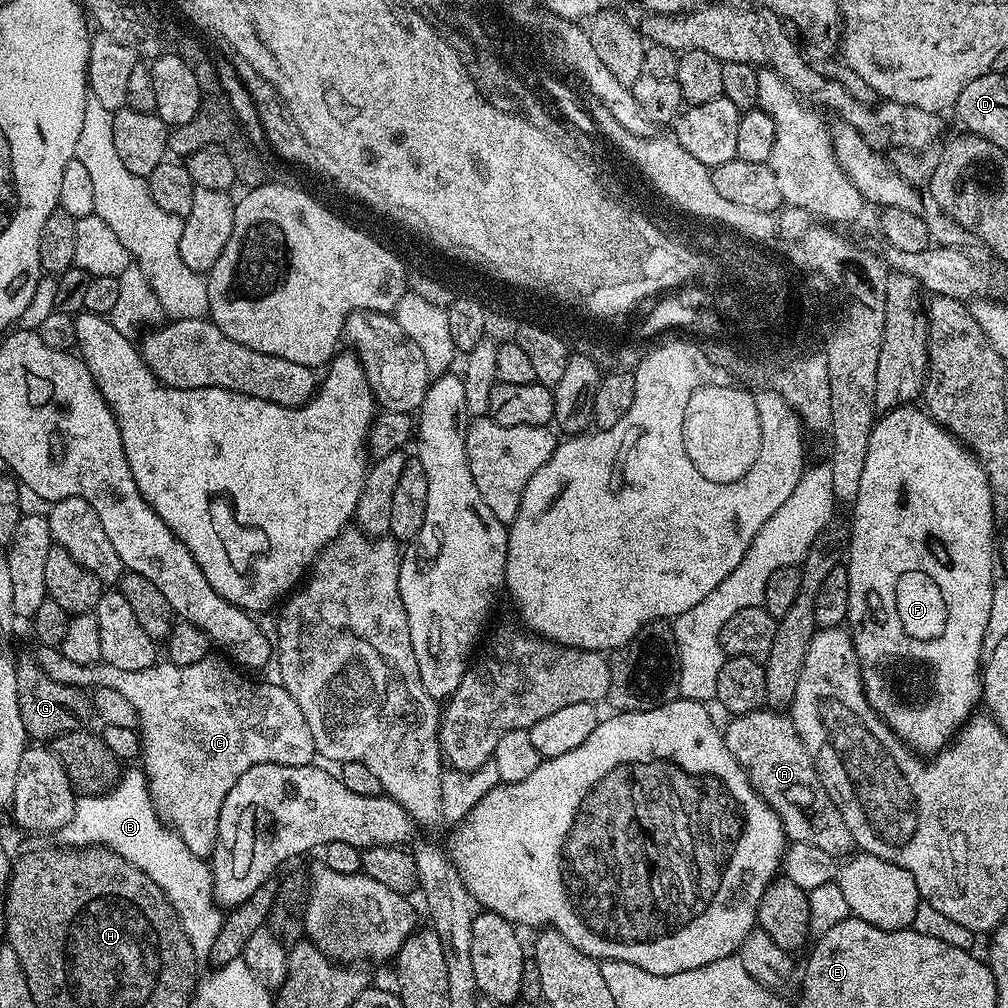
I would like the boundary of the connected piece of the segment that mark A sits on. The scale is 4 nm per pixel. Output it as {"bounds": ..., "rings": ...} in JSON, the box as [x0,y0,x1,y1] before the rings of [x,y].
{"bounds":[722,710,854,857],"rings":[[[761,710],[747,712],[741,716],[732,716],[729,721],[729,724],[723,725],[722,728],[726,750],[734,754],[738,766],[742,766],[742,770],[748,775],[752,789],[769,804],[774,814],[778,814],[785,837],[789,841],[800,841],[818,846],[819,849],[826,850],[827,854],[833,857],[847,857],[854,848],[850,826],[846,826],[846,818],[842,818],[838,806],[834,806],[830,794],[826,794],[826,786],[822,786],[822,778],[818,774],[816,764],[806,750],[791,715],[780,710]]]}

